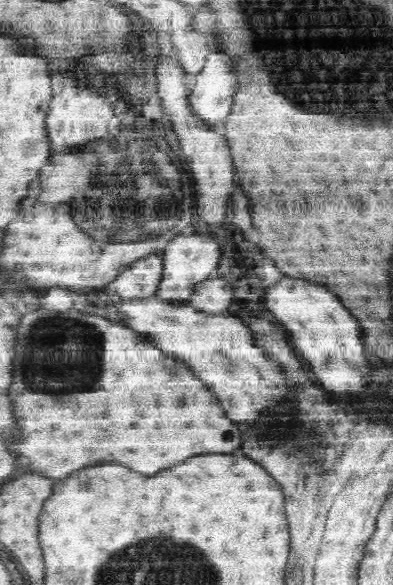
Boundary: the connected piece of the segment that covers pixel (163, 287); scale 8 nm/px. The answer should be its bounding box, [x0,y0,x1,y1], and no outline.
[156,229,222,300]

